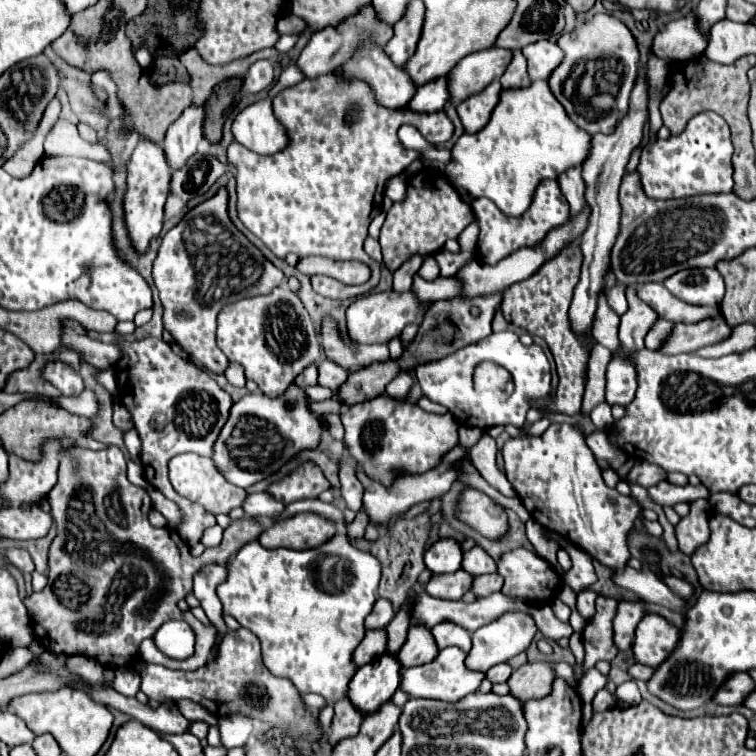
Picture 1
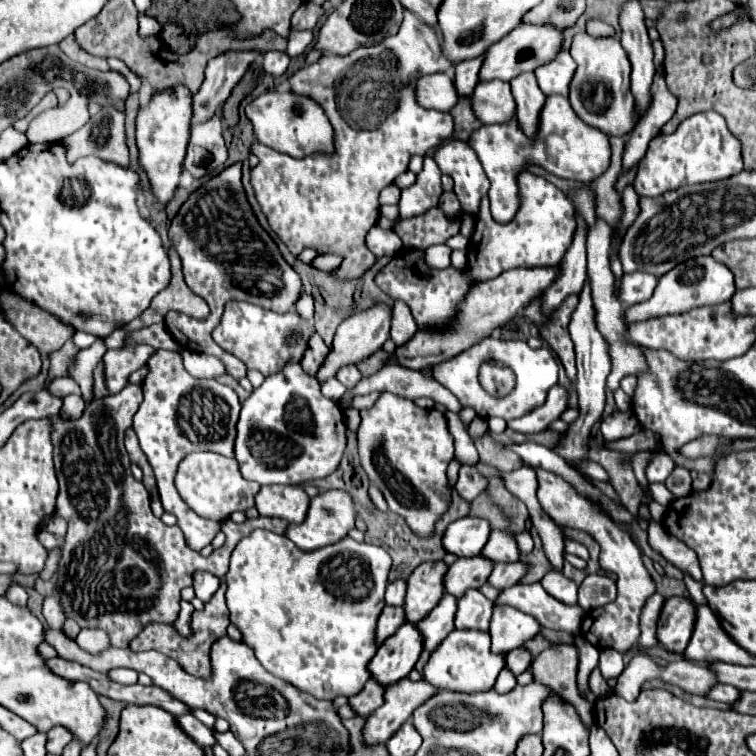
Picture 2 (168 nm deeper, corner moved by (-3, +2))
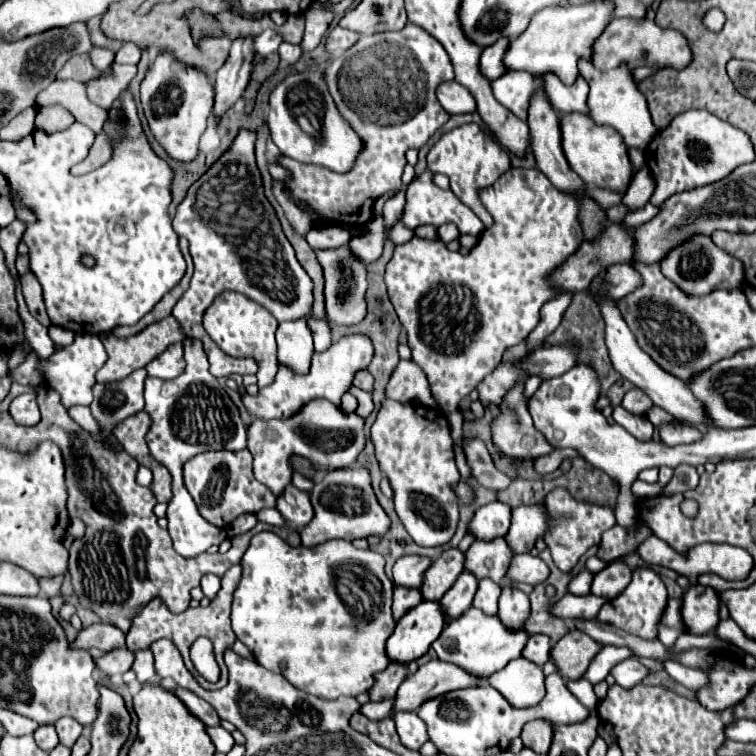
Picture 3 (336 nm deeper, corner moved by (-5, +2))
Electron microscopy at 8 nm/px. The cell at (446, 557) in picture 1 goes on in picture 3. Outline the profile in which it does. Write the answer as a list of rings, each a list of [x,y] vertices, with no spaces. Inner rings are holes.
[[[490,502],[476,510],[474,518],[468,522],[468,534],[476,540],[494,540],[508,532],[510,526],[510,506],[502,502]]]

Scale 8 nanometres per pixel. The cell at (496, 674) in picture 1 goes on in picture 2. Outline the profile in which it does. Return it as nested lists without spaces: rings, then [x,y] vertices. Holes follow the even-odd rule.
[[[524,646],[514,648],[514,650],[510,650],[510,652],[506,654],[506,666],[508,666],[516,676],[522,674],[522,672],[526,672],[526,670],[530,668],[530,664],[532,664],[532,656],[530,656],[530,652],[528,652]]]

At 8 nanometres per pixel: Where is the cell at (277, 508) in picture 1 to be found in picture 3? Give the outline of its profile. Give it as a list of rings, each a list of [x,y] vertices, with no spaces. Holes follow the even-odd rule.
[[[288,484],[284,492],[276,500],[276,510],[284,514],[284,520],[290,524],[296,524],[294,528],[302,530],[314,516],[312,504],[310,504],[310,494],[298,490],[296,486]]]

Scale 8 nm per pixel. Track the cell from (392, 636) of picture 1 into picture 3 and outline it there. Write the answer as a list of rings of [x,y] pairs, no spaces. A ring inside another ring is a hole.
[[[458,548],[442,552],[426,570],[420,592],[424,600],[440,600],[464,570],[464,552]]]

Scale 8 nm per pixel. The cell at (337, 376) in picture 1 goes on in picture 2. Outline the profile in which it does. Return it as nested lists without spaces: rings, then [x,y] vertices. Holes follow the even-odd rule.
[[[350,364],[350,366],[346,366],[346,368],[340,368],[340,372],[338,372],[338,376],[336,376],[346,388],[352,388],[352,386],[356,386],[360,380],[362,380],[362,374],[360,374],[360,370],[354,366],[354,364]]]

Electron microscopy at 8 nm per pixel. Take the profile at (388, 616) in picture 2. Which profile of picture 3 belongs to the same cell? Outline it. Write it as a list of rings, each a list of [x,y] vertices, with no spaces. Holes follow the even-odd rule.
[[[396,588],[394,590],[394,602],[392,602],[392,616],[396,616],[396,620],[400,620],[410,608],[414,608],[416,604],[422,602],[420,590],[408,590],[408,588]]]

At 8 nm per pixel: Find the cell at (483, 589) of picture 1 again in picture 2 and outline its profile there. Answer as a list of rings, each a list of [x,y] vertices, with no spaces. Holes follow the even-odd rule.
[[[520,560],[518,562],[498,562],[494,566],[488,582],[492,586],[504,590],[504,588],[510,588],[510,586],[516,586],[526,576],[526,572],[528,572],[528,568]]]

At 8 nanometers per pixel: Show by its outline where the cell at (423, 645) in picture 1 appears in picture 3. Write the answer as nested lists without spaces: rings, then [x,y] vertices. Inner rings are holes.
[[[462,572],[462,576],[454,582],[454,586],[442,596],[440,604],[444,604],[444,612],[448,612],[448,622],[456,620],[456,616],[464,614],[472,606],[476,586],[478,580],[470,572]]]

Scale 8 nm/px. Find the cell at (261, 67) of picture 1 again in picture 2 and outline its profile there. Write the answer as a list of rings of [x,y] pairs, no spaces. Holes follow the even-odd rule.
[[[270,50],[264,54],[264,72],[266,74],[274,74],[280,76],[286,72],[290,64],[290,56],[286,52],[278,52],[278,50]]]

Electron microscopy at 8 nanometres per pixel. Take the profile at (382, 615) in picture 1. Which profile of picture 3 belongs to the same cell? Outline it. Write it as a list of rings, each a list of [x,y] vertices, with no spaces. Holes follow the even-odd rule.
[[[404,556],[394,564],[394,586],[418,588],[424,572],[432,562],[422,556]]]

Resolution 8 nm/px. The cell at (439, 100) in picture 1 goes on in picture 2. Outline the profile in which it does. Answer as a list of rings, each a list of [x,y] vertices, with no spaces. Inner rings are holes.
[[[484,54],[478,58],[472,58],[472,60],[458,62],[454,66],[454,86],[458,88],[458,96],[468,98],[474,92],[476,84],[480,82],[478,72],[482,68],[482,60],[484,60]]]

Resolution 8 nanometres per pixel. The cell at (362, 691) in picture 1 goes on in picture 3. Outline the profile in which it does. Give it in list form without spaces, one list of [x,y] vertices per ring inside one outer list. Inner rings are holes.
[[[420,602],[396,624],[394,634],[386,642],[390,662],[408,664],[424,656],[430,644],[444,628],[444,614],[438,602]]]

